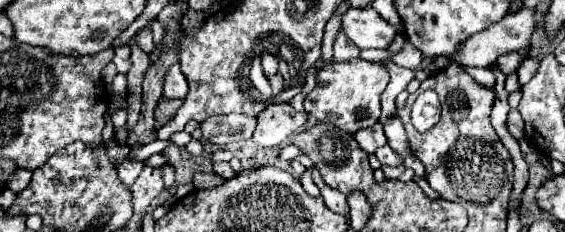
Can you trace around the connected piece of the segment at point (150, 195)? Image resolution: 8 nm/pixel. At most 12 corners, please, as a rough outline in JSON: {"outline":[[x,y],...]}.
{"outline":[[144,167],[132,185],[134,213],[144,215],[164,189],[162,169]]}

